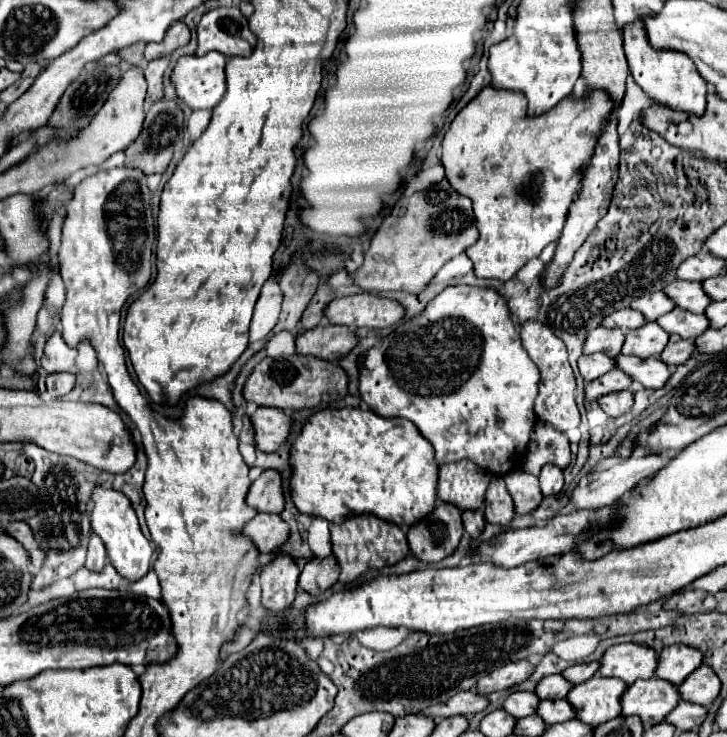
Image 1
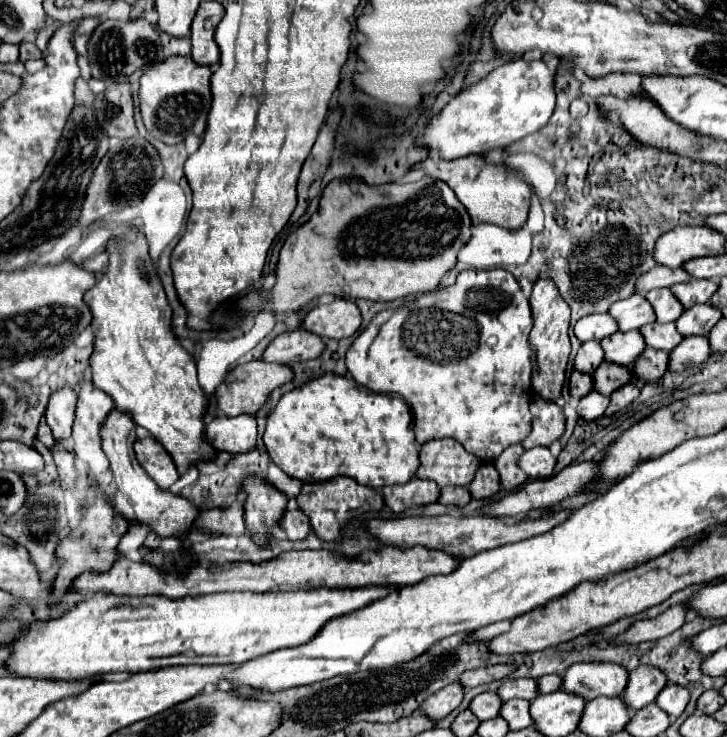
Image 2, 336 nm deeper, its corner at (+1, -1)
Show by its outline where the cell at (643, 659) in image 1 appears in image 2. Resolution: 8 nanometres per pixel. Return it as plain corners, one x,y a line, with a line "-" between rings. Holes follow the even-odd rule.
573,664
563,674
563,688
567,692
579,694
585,700
597,696
621,696
629,680
627,668
621,664

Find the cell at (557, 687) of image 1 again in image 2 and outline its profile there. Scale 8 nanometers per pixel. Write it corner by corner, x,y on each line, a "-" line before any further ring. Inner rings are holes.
507,678
503,686
497,690
497,694
503,700
513,700
513,698
535,700
539,696
539,688
533,678

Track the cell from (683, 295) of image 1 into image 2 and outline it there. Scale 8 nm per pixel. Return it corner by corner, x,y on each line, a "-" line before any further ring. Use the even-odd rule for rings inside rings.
669,288
651,290
651,292
647,292
645,298
653,306
657,322
675,322
685,310
683,304
673,296
673,292

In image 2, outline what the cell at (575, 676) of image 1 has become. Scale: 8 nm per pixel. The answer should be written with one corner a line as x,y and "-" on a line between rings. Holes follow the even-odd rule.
547,674
547,676
539,678
539,680
537,680
537,684
539,684
541,694
555,692
555,690
559,690
559,688
561,688
561,676
559,676
559,674

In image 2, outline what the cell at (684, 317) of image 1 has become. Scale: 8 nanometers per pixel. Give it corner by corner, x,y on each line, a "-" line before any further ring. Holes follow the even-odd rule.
661,322
645,324
645,328
641,328
641,334
647,346
657,348
657,350
667,350
667,352
671,352
683,340
675,324
661,324

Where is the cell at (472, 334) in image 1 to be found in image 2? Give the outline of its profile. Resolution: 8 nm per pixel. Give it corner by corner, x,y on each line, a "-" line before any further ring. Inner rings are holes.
495,268
495,270
461,270
453,286
433,290
429,294
421,294
419,298
407,302
399,310
381,312
375,318
375,322
371,322
371,328
363,330
355,338
355,342
347,350
345,364
347,364
349,374
353,376
353,380
359,386
365,386
367,390
377,392
377,394
399,394
409,404
411,414
413,414
413,430
415,430
415,436
417,436
419,444
425,444
425,440
435,440
435,438
453,438
453,440
459,440
465,446
465,450
473,452
477,458
493,462
505,448
509,448
509,444
523,442
531,432
529,400
531,400
531,370
533,370
533,364
531,364
531,346
527,342
531,326
533,326
533,322
531,322
529,302
525,300
523,292
521,292
521,286
513,278
513,274
505,272
503,268

